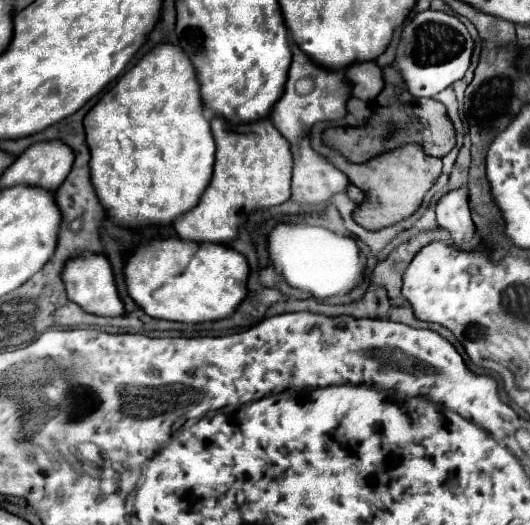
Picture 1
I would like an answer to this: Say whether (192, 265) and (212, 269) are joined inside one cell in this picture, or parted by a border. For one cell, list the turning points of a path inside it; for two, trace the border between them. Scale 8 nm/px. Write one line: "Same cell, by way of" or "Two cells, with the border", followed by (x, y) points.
Same cell, by way of (193, 269)

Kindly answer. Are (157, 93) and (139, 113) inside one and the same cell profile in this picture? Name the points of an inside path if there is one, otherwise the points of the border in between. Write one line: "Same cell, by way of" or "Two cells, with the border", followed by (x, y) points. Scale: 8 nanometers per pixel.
Same cell, by way of (143, 100)

